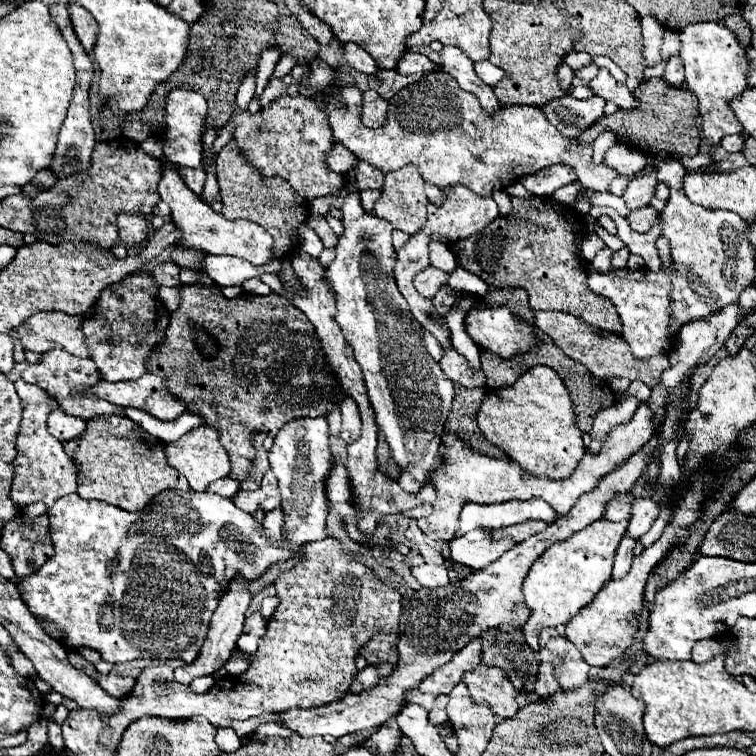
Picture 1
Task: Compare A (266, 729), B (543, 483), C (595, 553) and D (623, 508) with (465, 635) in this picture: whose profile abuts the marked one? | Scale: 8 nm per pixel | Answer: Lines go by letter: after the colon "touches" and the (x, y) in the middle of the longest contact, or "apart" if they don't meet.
A: touches (283, 725)
B: touches (610, 472)
C: touches (541, 556)
D: touches (610, 501)

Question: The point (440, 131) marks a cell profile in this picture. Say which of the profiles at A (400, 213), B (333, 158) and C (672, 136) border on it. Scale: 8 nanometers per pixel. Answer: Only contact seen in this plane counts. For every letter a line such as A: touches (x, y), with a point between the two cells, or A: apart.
A: touches (415, 167)
B: touches (348, 149)
C: touches (583, 144)

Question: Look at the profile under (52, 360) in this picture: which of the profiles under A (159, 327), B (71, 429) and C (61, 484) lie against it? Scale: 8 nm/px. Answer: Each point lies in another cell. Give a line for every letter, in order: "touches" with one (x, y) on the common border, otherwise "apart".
A: touches (97, 367)
B: touches (71, 414)
C: touches (42, 390)

